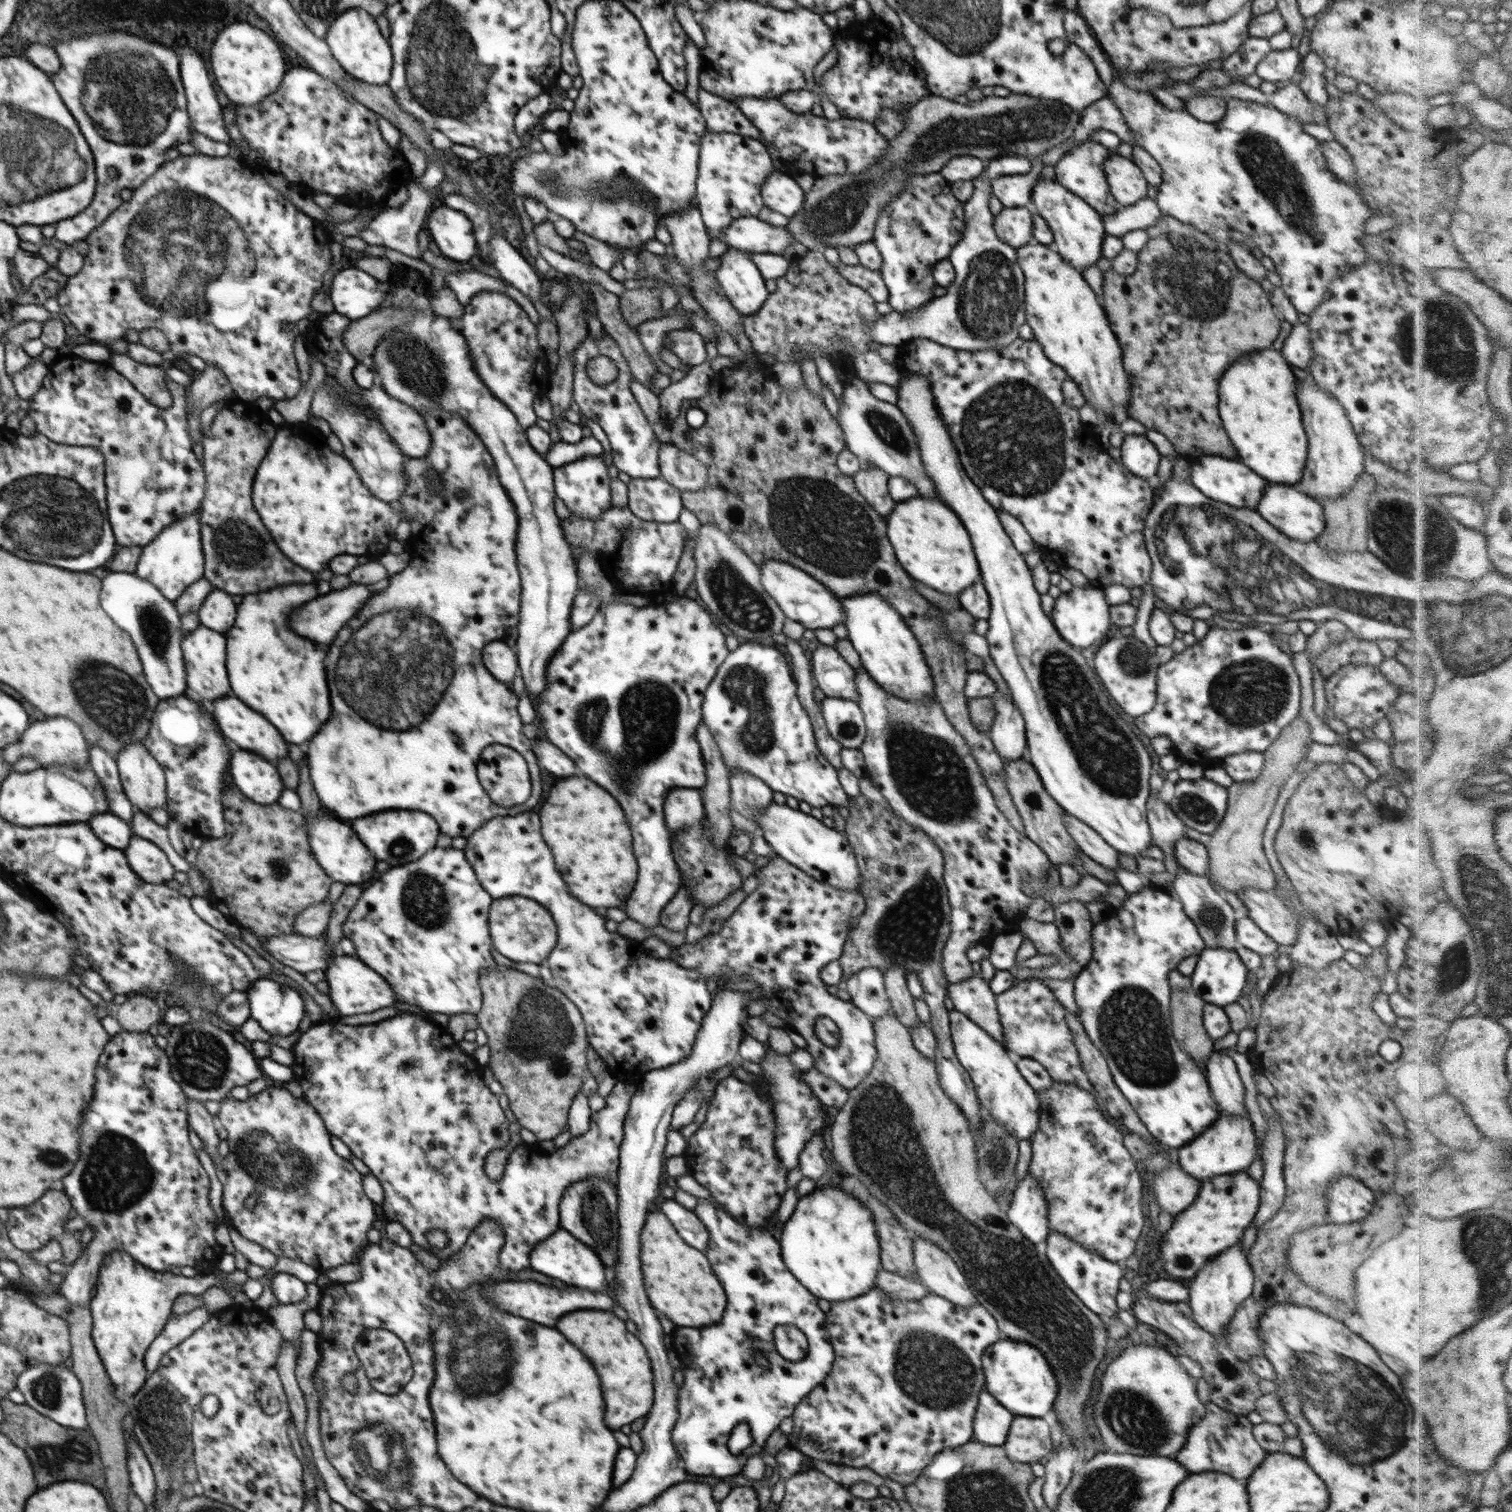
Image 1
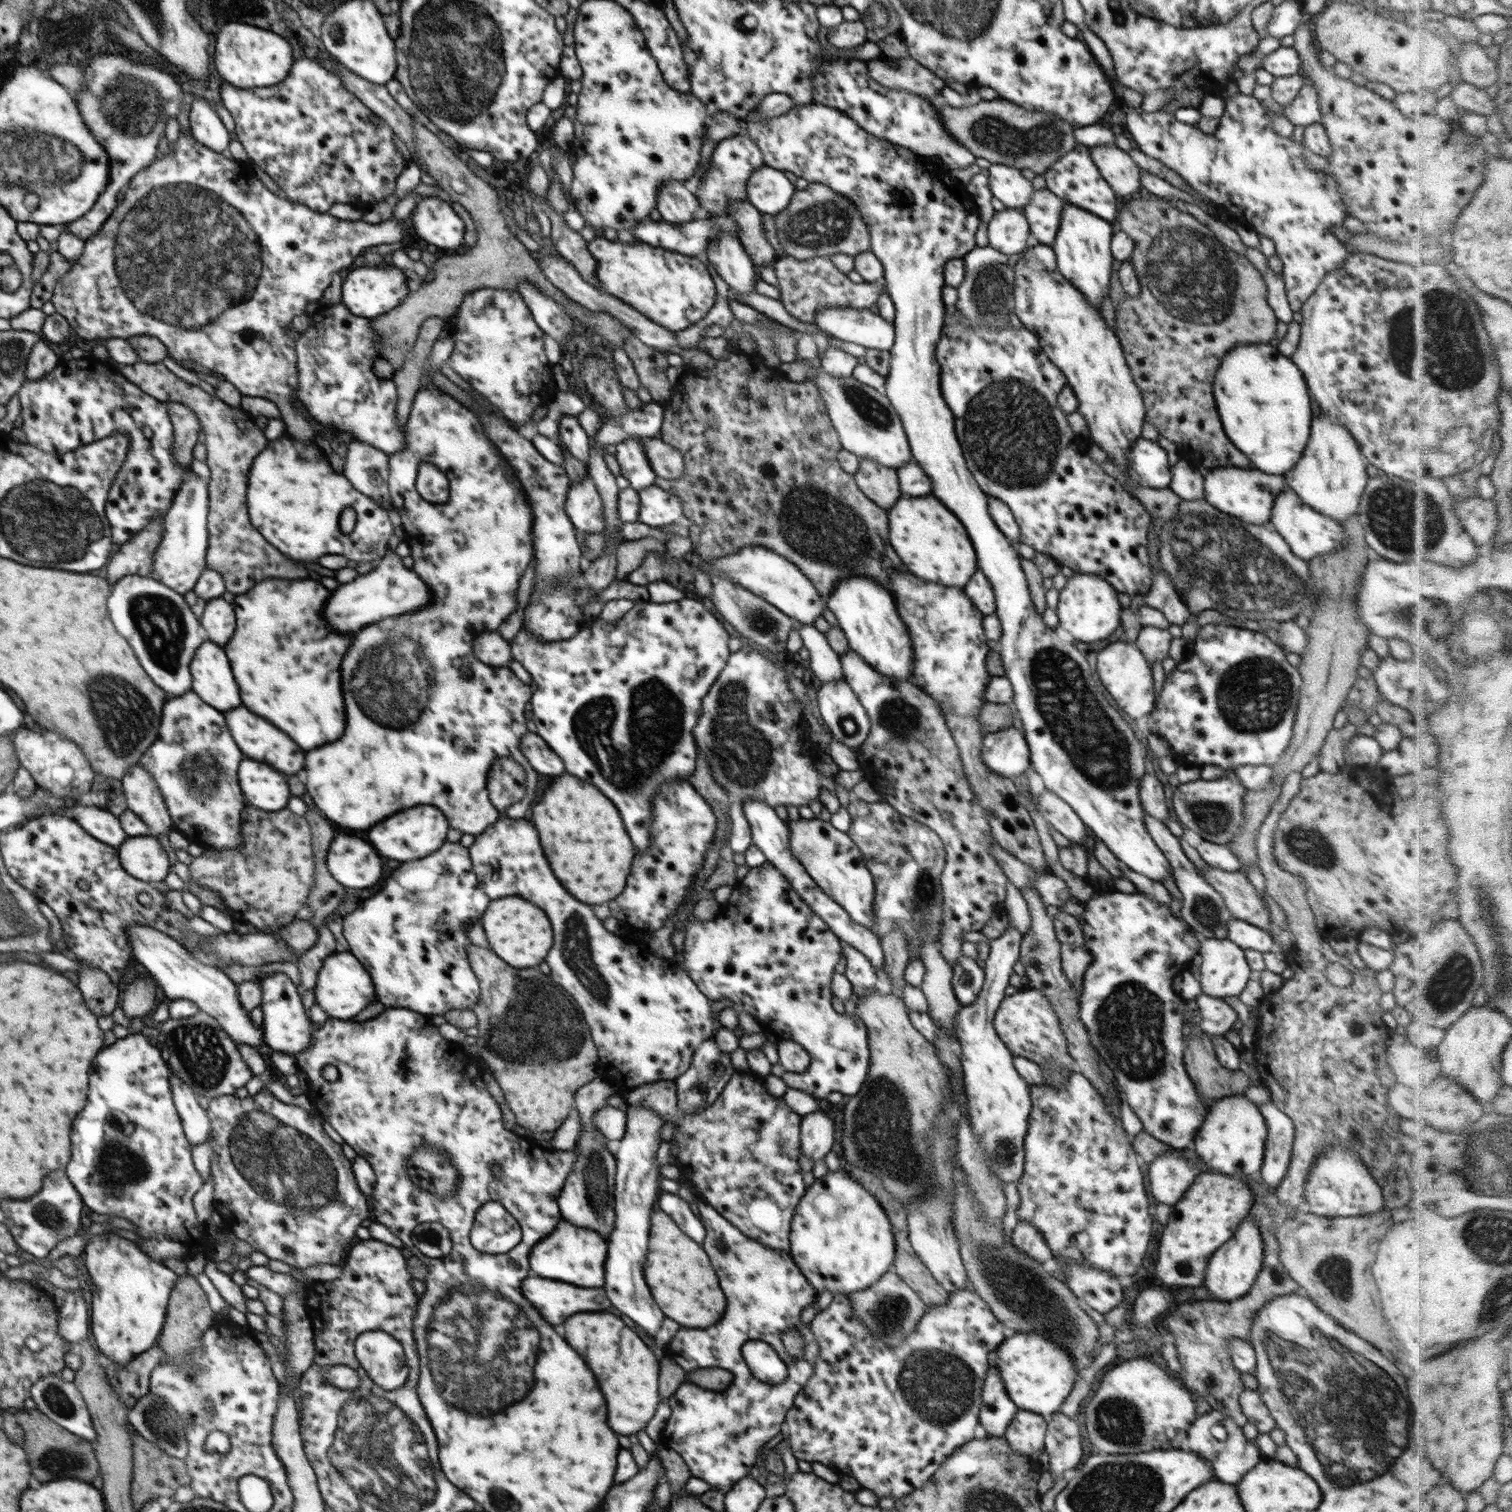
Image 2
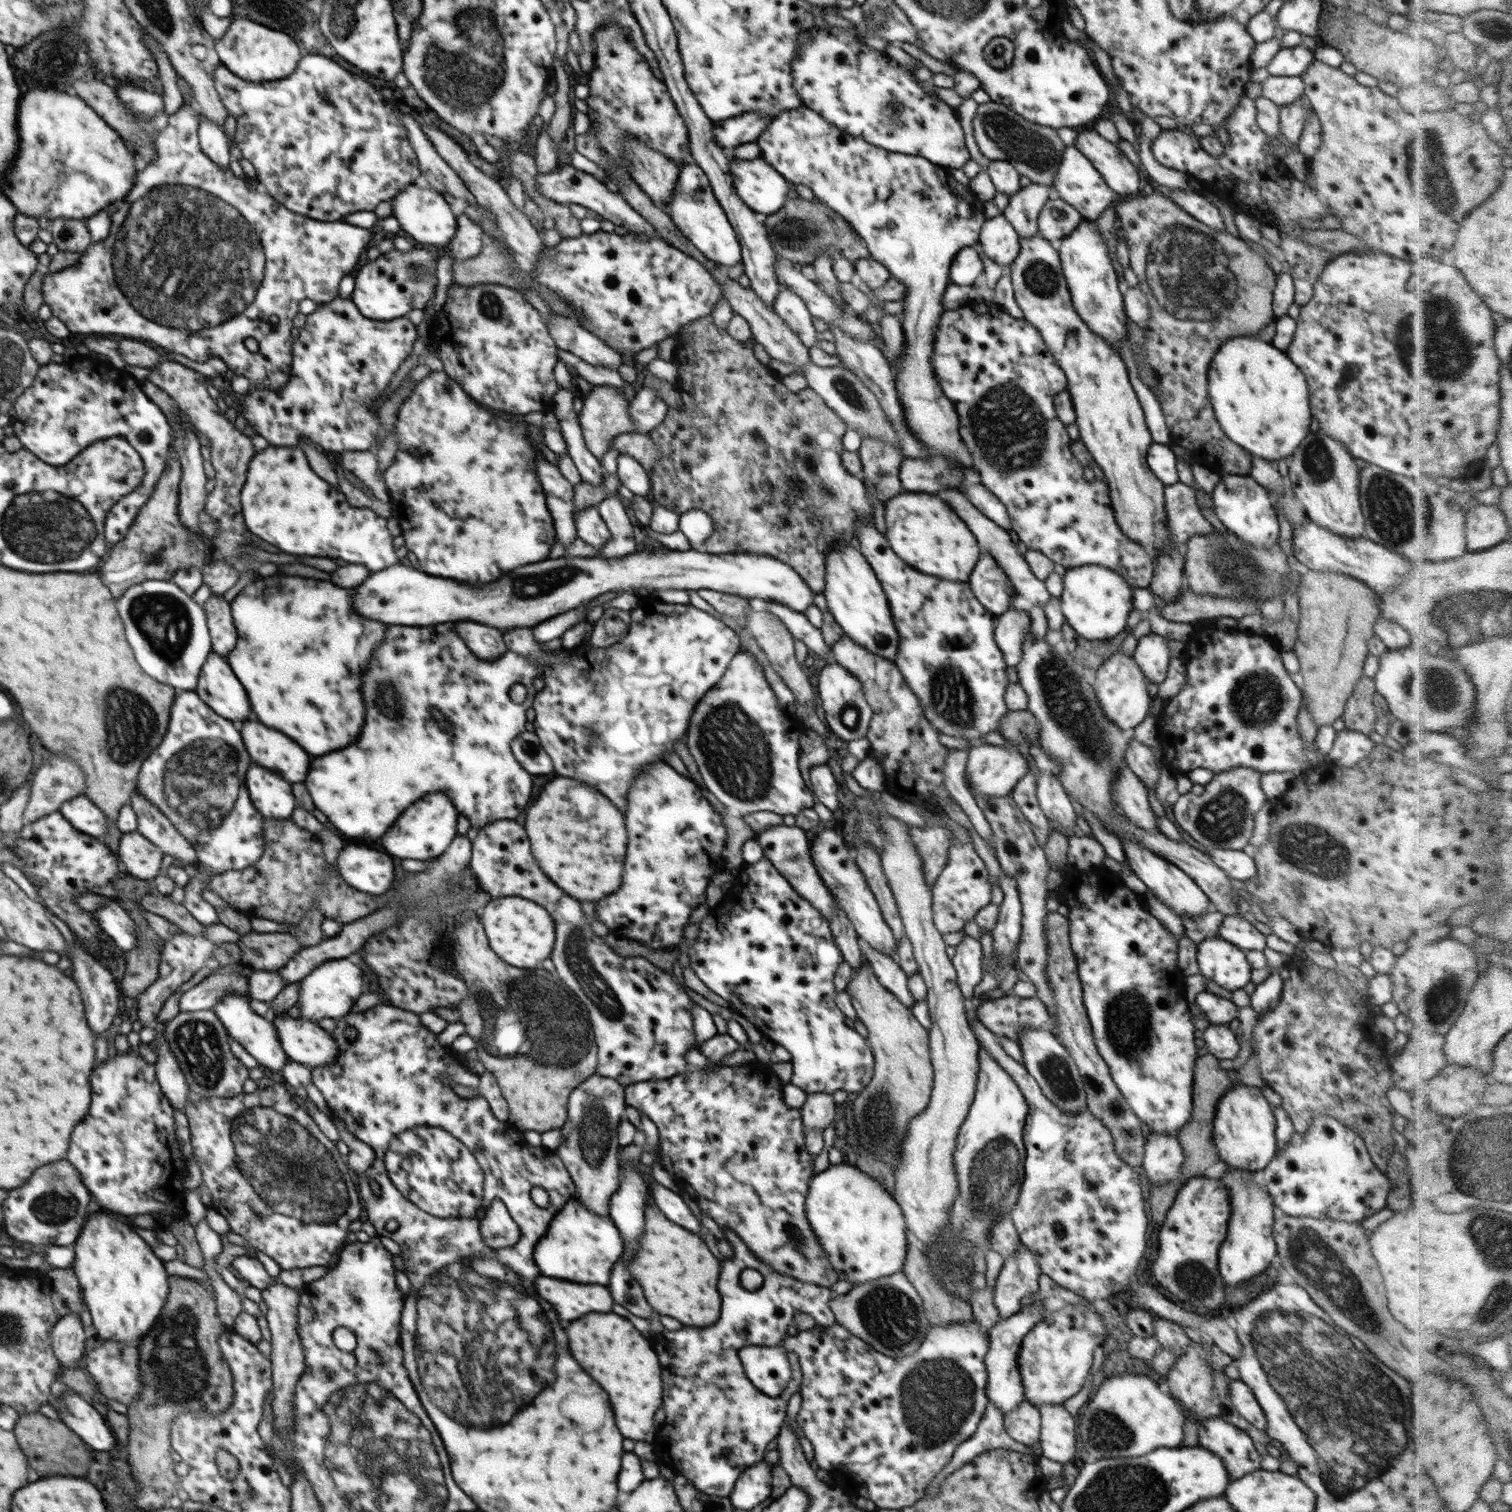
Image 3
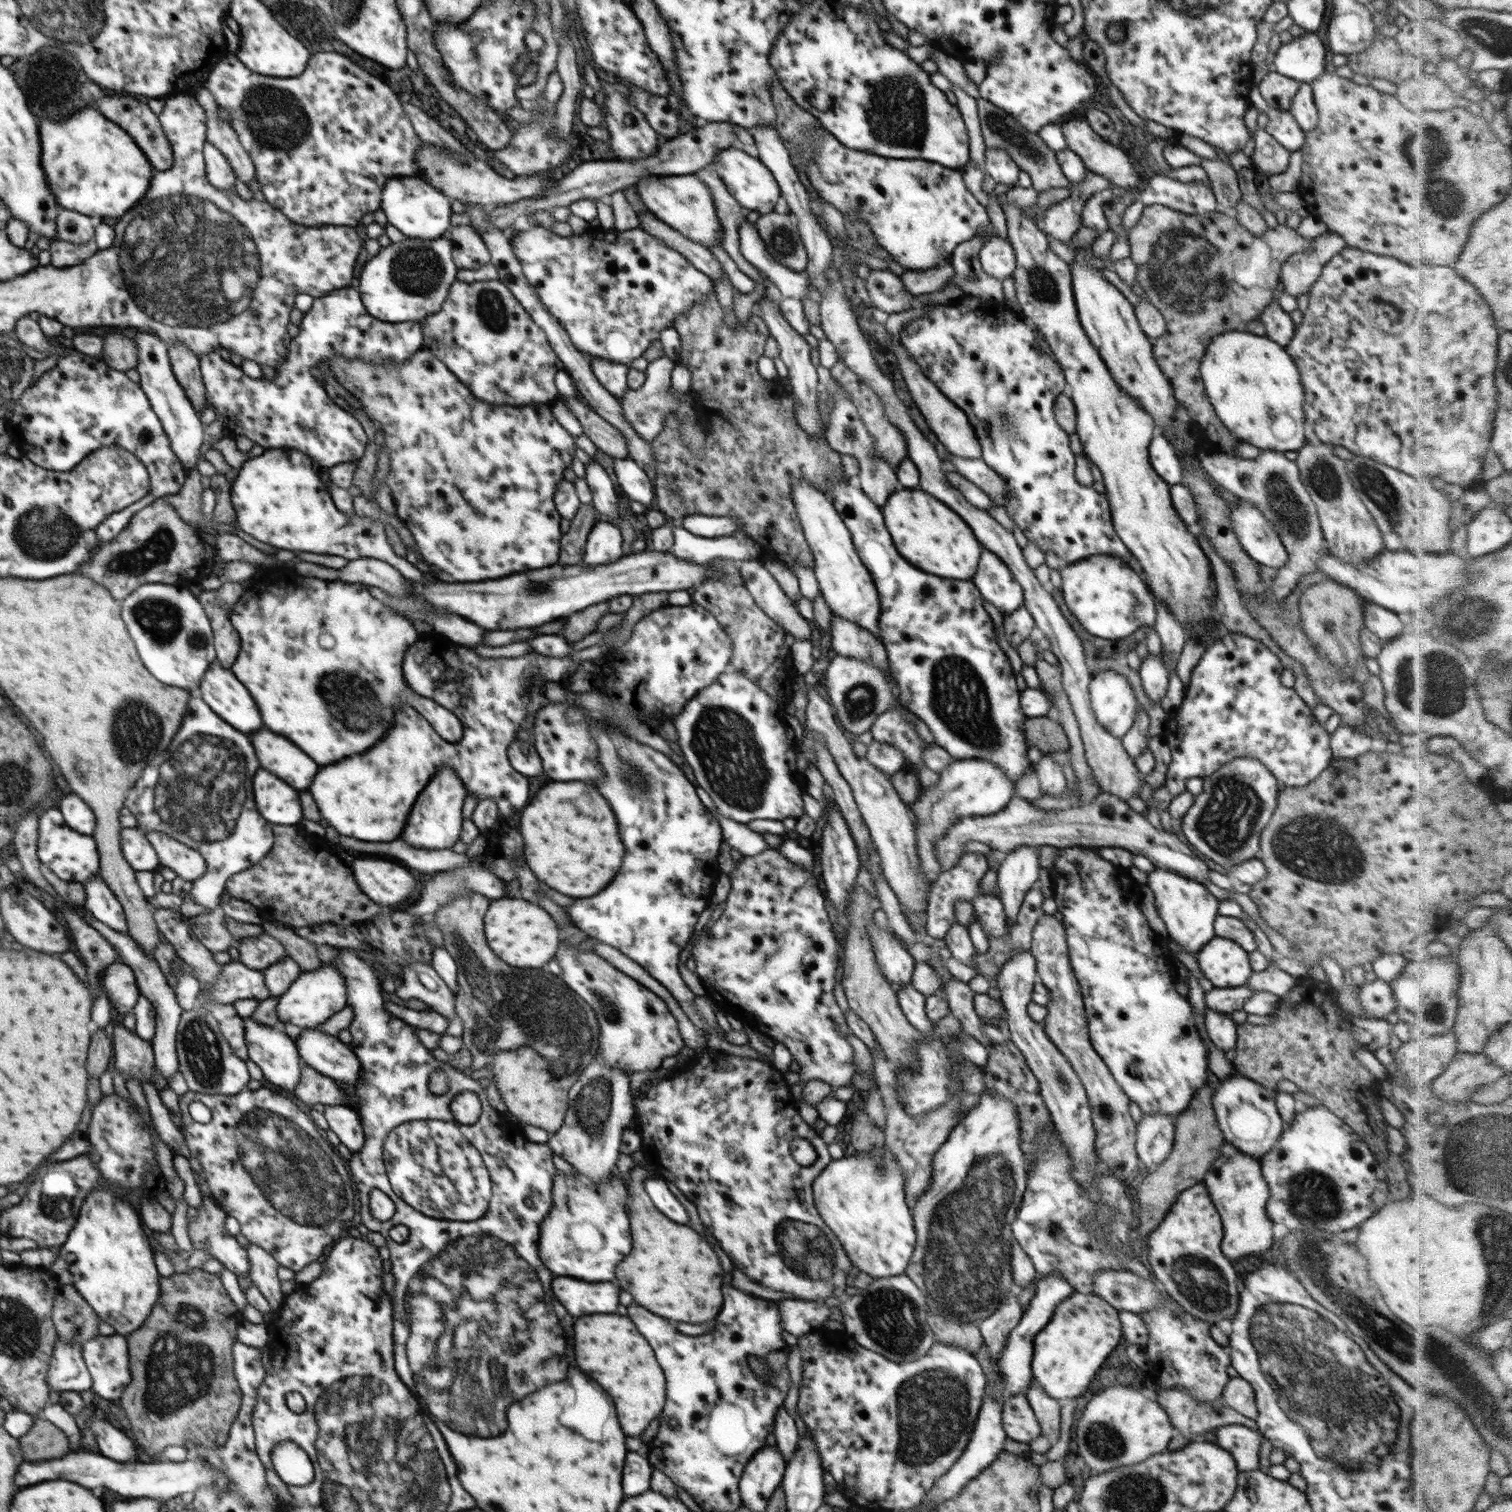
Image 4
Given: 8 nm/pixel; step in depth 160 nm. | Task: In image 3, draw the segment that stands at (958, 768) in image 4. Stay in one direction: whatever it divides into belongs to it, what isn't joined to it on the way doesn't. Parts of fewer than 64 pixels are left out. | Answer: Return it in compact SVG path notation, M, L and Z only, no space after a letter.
M992 744L970 747L965 774L969 791L980 797L1009 797L1016 783L1030 771L1030 763L1022 756L1022 749L1017 744L1013 748Z

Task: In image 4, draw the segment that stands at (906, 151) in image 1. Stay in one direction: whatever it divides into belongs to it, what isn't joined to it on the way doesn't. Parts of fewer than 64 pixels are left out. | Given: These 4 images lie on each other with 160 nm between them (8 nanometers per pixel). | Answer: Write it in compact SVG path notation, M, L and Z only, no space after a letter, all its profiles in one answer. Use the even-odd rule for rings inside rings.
M978 98L976 104L978 106L978 120L980 120L982 136L987 148L1006 151L1021 170L1024 170L1032 178L1031 188L1034 188L1038 193L1050 188L1070 188L1070 182L1066 180L1066 176L1058 164L1057 153L1040 138L1038 132L1028 132L1012 115L994 107L984 98ZM790 213L760 215L755 226L776 262L796 272L805 270L809 263L807 250Z

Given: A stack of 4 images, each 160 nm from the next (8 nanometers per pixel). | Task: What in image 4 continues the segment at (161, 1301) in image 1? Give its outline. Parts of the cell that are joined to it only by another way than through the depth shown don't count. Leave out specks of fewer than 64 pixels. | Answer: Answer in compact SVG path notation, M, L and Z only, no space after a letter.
M102 1184L90 1192L81 1204L80 1216L62 1248L56 1250L57 1259L50 1271L58 1276L63 1285L72 1285L96 1311L100 1320L115 1328L118 1335L127 1337L142 1327L148 1320L150 1310L158 1303L161 1294L160 1274L156 1272L154 1252L144 1234L140 1214L130 1204L130 1198L119 1195L114 1189Z

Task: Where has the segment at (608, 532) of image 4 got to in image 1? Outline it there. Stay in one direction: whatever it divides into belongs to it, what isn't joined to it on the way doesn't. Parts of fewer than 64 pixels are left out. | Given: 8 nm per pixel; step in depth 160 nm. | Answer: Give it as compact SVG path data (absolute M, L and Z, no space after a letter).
M587 454L578 460L554 468L555 493L574 515L596 521L611 507L611 478L602 456Z

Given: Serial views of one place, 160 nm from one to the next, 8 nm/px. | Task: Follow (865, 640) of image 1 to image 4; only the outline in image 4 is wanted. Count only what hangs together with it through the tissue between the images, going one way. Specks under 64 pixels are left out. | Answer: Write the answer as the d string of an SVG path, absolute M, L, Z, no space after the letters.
M804 479L793 484L793 501L798 519L802 523L806 543L814 558L812 569L820 594L831 608L832 614L855 622L882 641L881 629L878 628L881 597L870 571L858 557L850 532L836 512L833 502L821 490L811 485L811 482Z

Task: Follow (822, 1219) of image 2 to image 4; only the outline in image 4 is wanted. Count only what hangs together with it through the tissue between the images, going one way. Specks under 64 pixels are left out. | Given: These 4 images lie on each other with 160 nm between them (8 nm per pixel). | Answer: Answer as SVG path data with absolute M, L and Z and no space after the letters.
M881 1144L882 1147L872 1153L856 1152L841 1159L832 1159L813 1182L814 1202L820 1216L842 1243L853 1266L873 1279L905 1274L917 1243L911 1204L905 1196L905 1176L892 1151Z

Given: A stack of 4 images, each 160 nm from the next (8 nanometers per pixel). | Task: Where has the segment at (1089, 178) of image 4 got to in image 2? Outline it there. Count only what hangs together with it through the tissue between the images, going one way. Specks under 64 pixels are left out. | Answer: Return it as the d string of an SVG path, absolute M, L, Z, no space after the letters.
M1044 188L1033 193L1024 214L1038 242L1051 245L1055 241L1064 207L1063 200L1051 190Z

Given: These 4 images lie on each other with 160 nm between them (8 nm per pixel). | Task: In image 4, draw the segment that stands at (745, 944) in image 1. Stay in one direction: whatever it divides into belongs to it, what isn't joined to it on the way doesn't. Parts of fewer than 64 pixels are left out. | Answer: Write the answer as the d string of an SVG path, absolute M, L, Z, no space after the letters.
M768 848L756 856L742 856L739 861L735 861L734 869L730 874L731 888L727 896L726 907L722 915L709 931L702 933L693 944L691 956L696 963L696 974L704 985L707 996L720 1005L727 1014L738 1018L741 1022L746 1022L754 1031L764 1033L771 1037L775 1042L782 1043L791 1052L793 1059L800 1064L799 1082L806 1084L811 1080L823 1080L832 1088L837 1086L846 1086L854 1078L854 1075L860 1074L856 1063L854 1063L853 1050L848 1044L848 1036L852 1034L848 1027L842 1010L838 1007L834 996L836 984L836 970L838 970L838 950L840 944L834 934L836 928L831 918L828 900L822 890L818 887L818 880L812 871L803 869L800 865L790 862L789 858L781 855L780 851Z

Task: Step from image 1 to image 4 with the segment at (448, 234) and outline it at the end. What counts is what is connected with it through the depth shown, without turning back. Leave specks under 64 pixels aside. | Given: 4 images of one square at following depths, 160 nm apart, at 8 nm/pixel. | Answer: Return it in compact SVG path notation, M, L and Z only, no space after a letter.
M402 176L386 182L381 193L380 208L388 223L395 226L408 238L432 240L445 236L451 228L451 200L423 178Z

